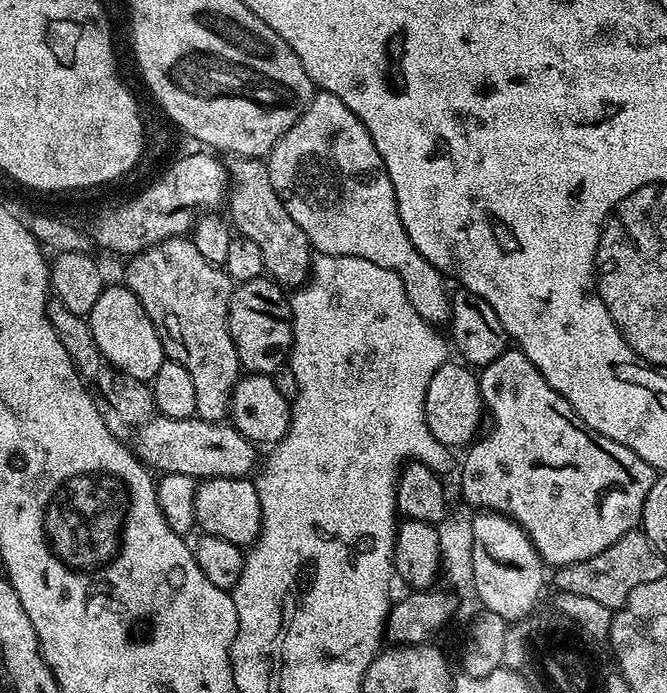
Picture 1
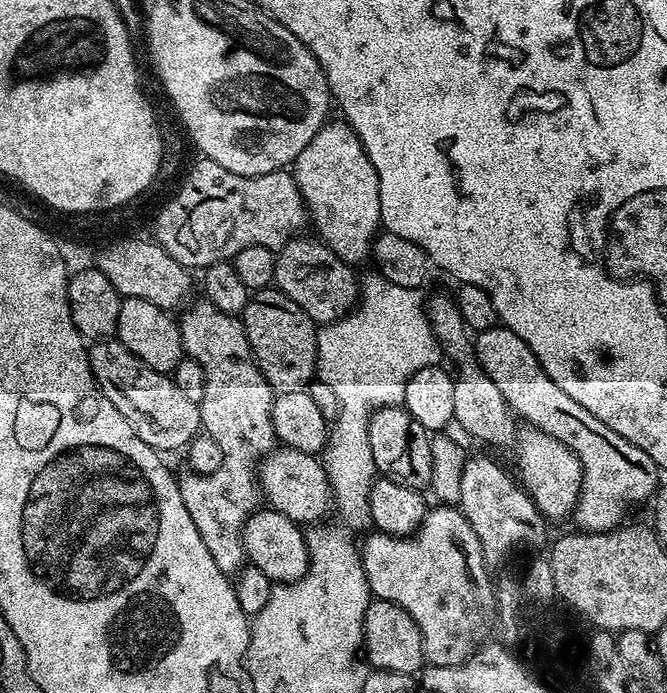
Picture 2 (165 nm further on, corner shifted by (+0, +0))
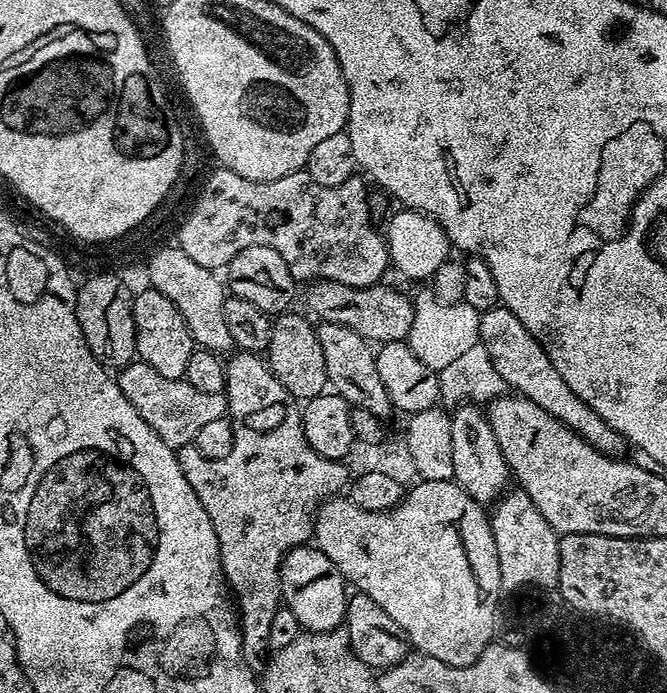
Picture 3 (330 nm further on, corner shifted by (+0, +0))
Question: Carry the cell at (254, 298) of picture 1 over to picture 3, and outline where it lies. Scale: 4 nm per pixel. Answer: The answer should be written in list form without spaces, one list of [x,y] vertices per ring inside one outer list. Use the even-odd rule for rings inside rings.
[[[296,310],[277,315],[272,320],[270,346],[266,353],[268,369],[274,378],[278,378],[278,382],[282,382],[282,386],[286,386],[286,390],[297,402],[307,402],[315,396],[323,396],[329,387],[322,346],[316,337],[316,324],[307,315],[304,316],[299,316]]]

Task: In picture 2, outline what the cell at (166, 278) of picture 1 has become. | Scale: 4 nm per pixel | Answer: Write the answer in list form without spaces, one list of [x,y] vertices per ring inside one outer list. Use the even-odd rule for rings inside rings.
[[[201,299],[199,303],[193,308],[185,307],[184,317],[179,317],[178,323],[185,357],[198,362],[198,366],[202,366],[204,371],[206,394],[202,394],[202,402],[199,404],[200,426],[206,435],[214,438],[214,442],[218,442],[218,446],[222,449],[222,466],[218,466],[214,474],[198,474],[189,471],[188,477],[179,481],[179,486],[182,502],[186,505],[186,511],[194,521],[194,526],[198,526],[198,534],[206,545],[206,550],[210,550],[218,570],[222,570],[224,576],[232,578],[246,564],[244,543],[240,533],[243,532],[244,524],[252,517],[252,513],[262,504],[262,493],[258,483],[260,462],[278,444],[272,425],[274,393],[252,357],[243,319],[218,310],[218,306],[214,306],[209,300]]]

